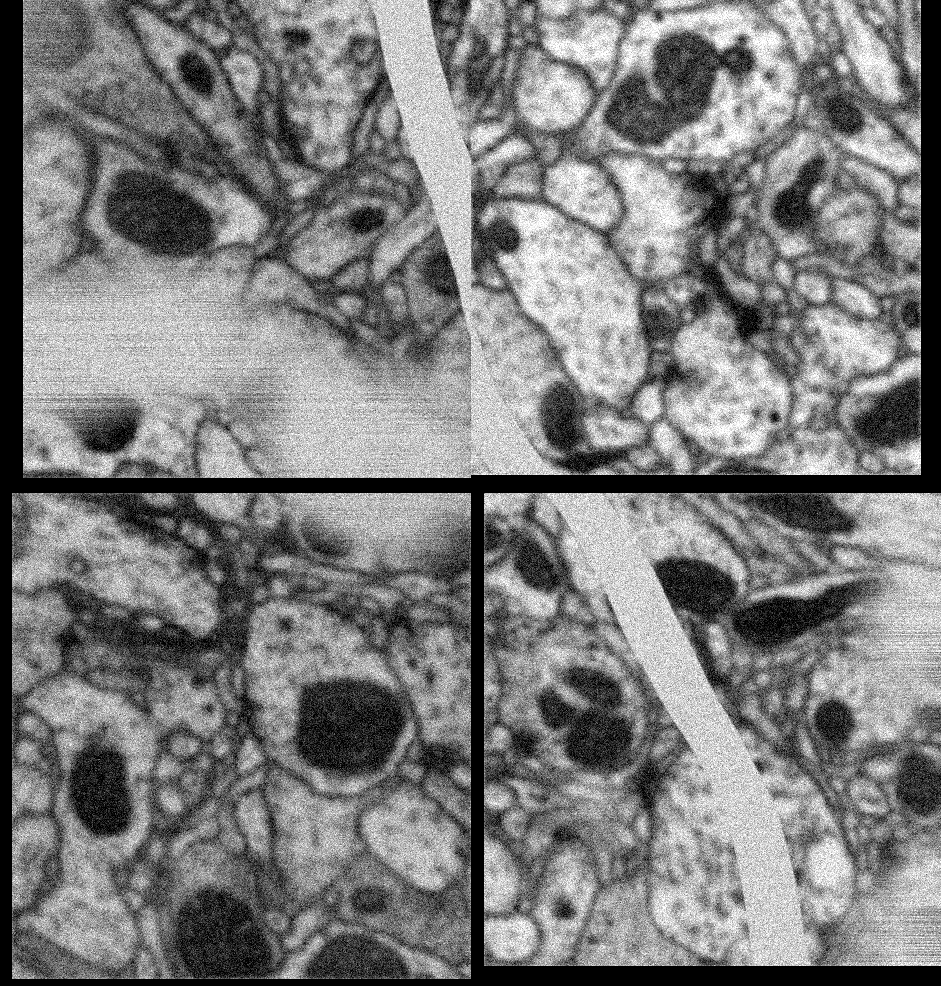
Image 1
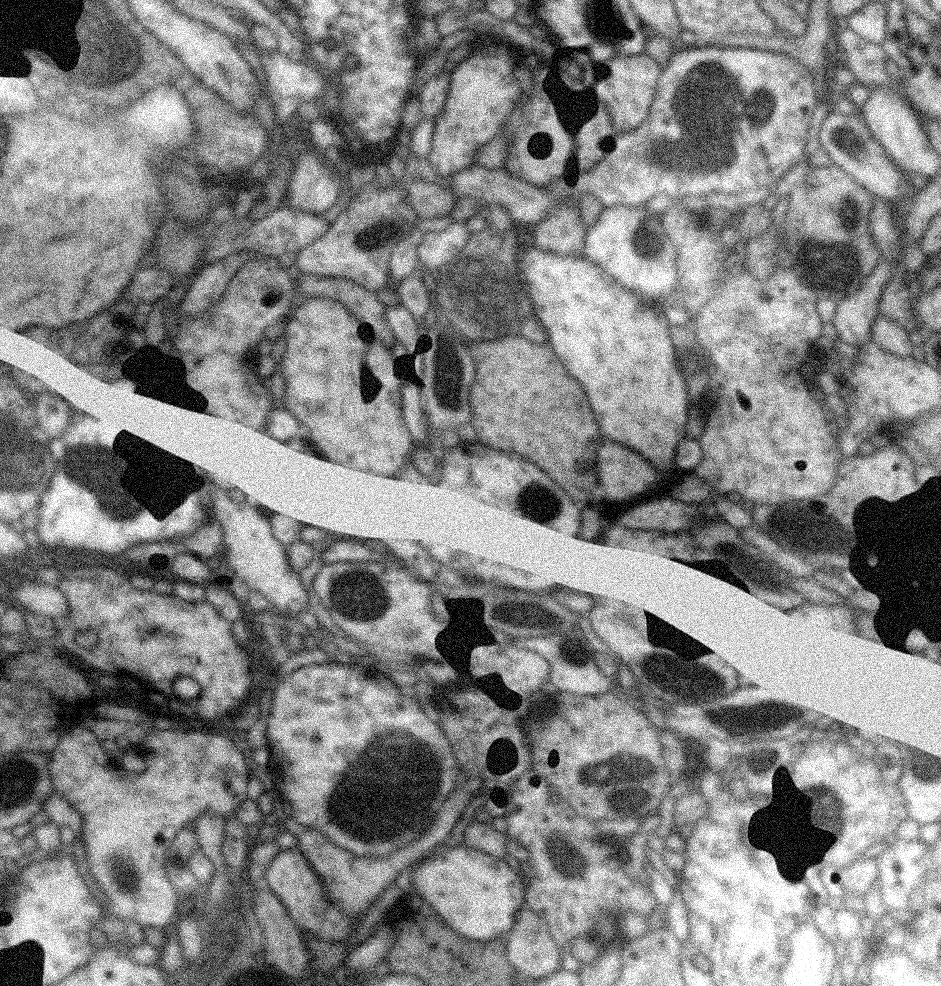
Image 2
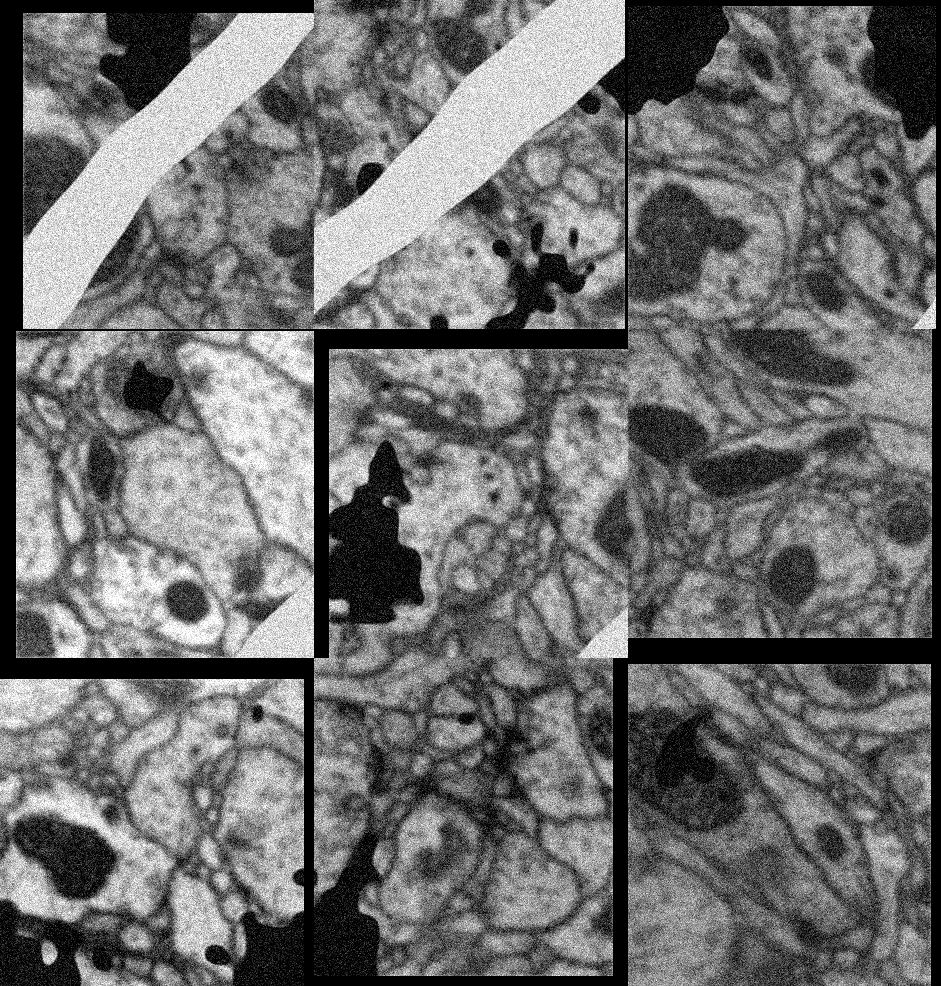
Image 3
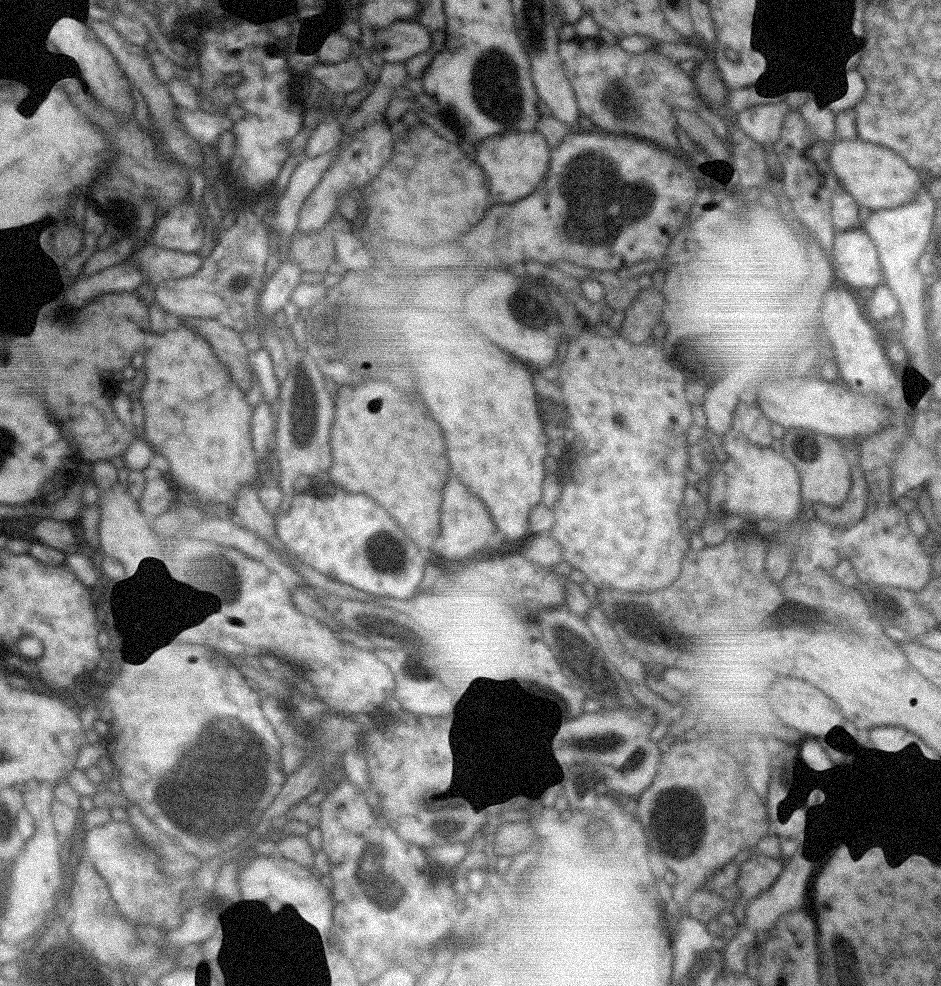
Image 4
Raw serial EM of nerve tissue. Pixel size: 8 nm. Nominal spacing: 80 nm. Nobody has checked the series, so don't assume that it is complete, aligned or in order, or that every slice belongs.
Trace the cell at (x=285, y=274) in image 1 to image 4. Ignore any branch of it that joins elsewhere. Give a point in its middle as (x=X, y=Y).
(x=226, y=342)

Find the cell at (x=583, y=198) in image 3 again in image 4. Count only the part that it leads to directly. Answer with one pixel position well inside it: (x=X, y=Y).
(x=749, y=421)

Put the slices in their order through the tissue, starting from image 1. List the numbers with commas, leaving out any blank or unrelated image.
1, 3, 2, 4

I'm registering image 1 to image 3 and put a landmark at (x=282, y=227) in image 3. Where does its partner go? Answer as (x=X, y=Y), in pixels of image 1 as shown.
(x=555, y=701)

